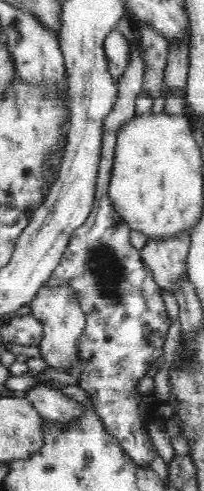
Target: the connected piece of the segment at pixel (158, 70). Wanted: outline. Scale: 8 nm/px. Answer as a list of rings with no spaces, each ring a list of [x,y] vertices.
[[[137,19],[130,20],[131,25],[139,30],[141,37],[141,47],[143,47],[143,56],[141,56],[145,69],[142,79],[142,92],[145,96],[152,99],[162,96],[163,77],[168,62],[168,52],[171,43],[168,42],[165,35],[149,25],[149,23],[137,23]]]

